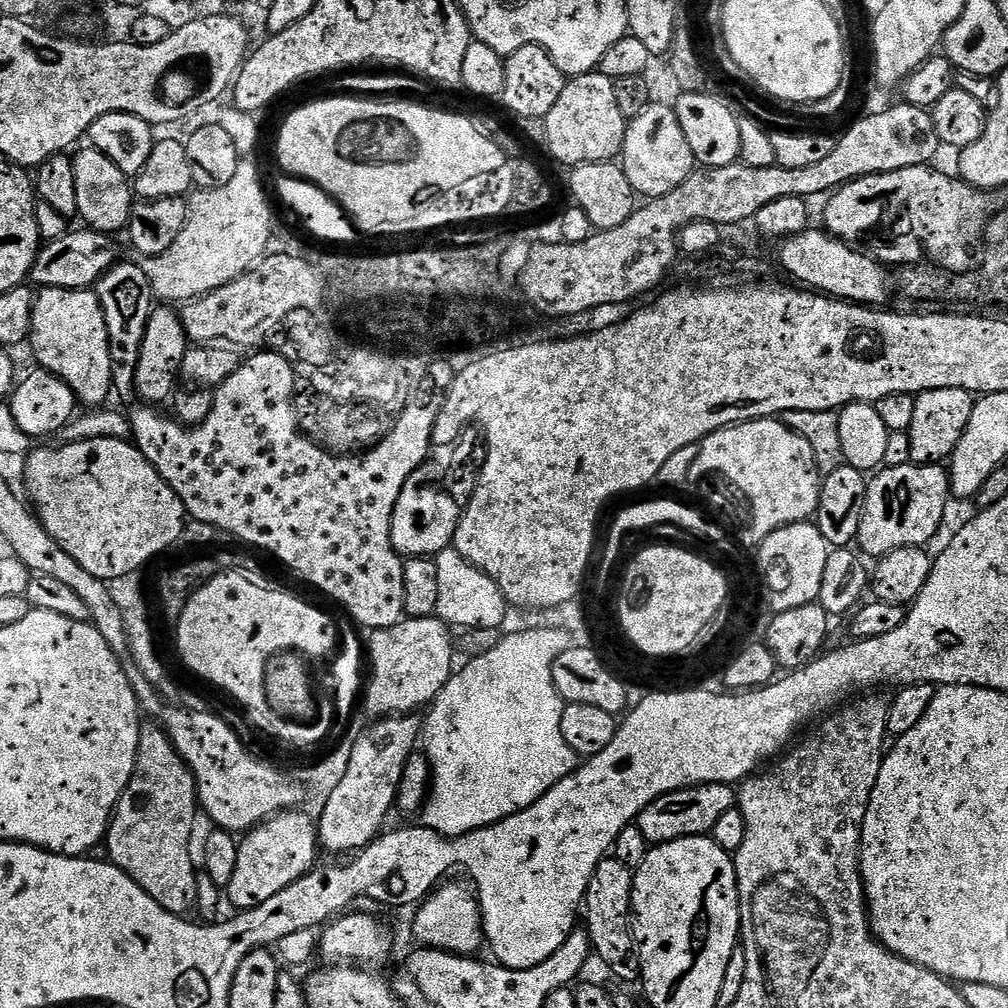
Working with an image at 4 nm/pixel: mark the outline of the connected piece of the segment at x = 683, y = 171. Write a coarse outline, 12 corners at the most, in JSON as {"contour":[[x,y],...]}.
{"contour":[[671,103],[624,129],[622,167],[640,198],[670,194],[697,167]]}

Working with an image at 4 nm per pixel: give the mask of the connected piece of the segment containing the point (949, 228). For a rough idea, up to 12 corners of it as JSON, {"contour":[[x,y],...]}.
{"contour":[[928,166],[840,185],[823,227],[885,266],[982,256],[981,193]]}

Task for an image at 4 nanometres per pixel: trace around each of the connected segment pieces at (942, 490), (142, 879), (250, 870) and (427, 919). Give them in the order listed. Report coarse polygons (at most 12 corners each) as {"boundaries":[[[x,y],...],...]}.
{"boundaries":[[[944,464],[881,467],[855,543],[928,546],[950,501]],[[140,729],[106,856],[167,912],[197,903],[196,780]],[[278,812],[239,841],[227,903],[274,898],[317,863],[318,824]],[[441,883],[415,909],[425,948],[476,954],[482,904],[467,883]]]}

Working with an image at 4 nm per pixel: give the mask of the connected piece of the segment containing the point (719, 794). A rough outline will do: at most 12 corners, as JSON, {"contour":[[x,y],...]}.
{"contour":[[693,784],[638,817],[655,846],[707,836],[737,807],[730,784]]}

